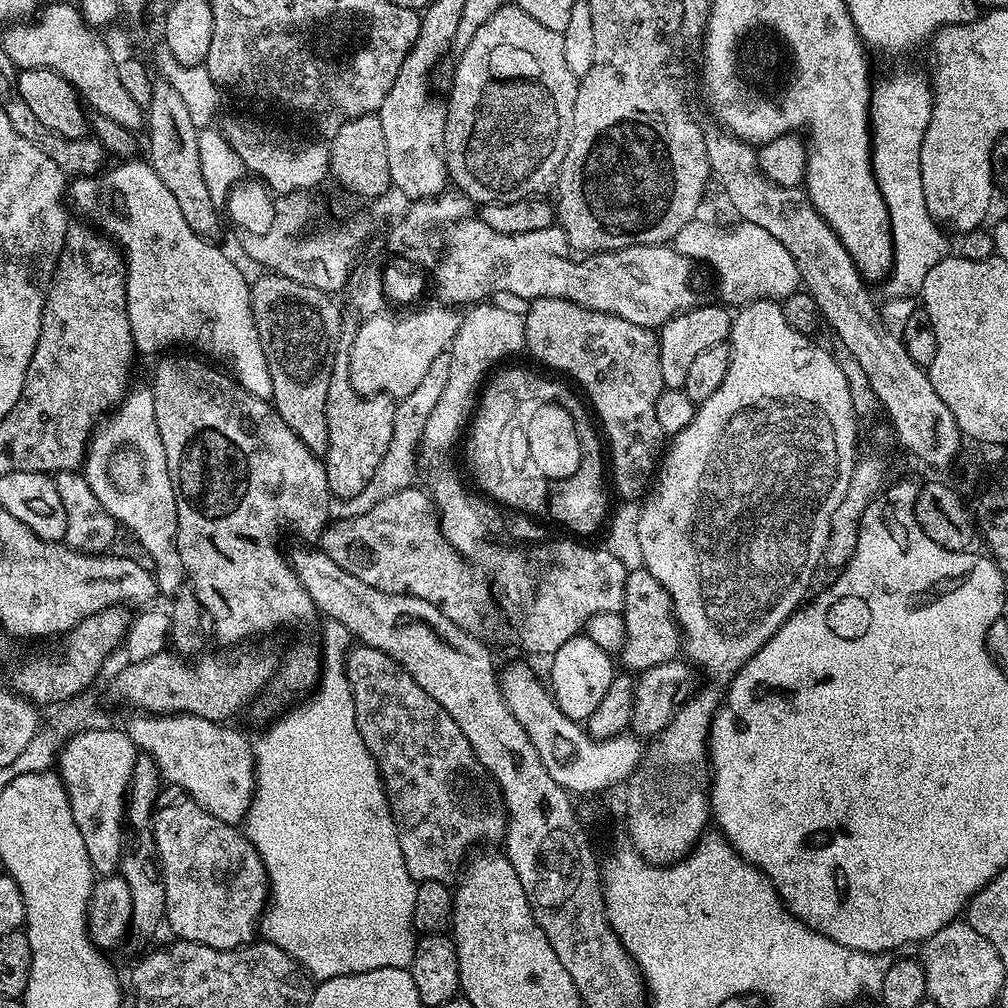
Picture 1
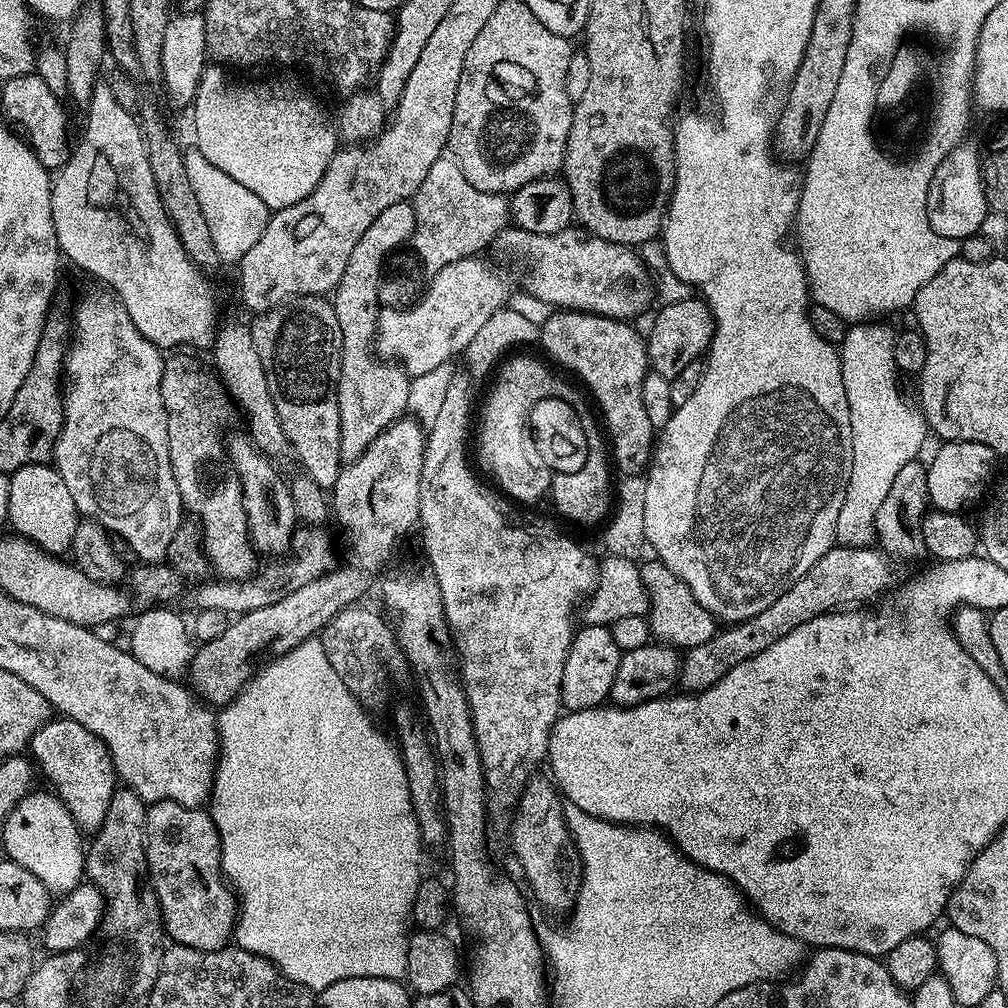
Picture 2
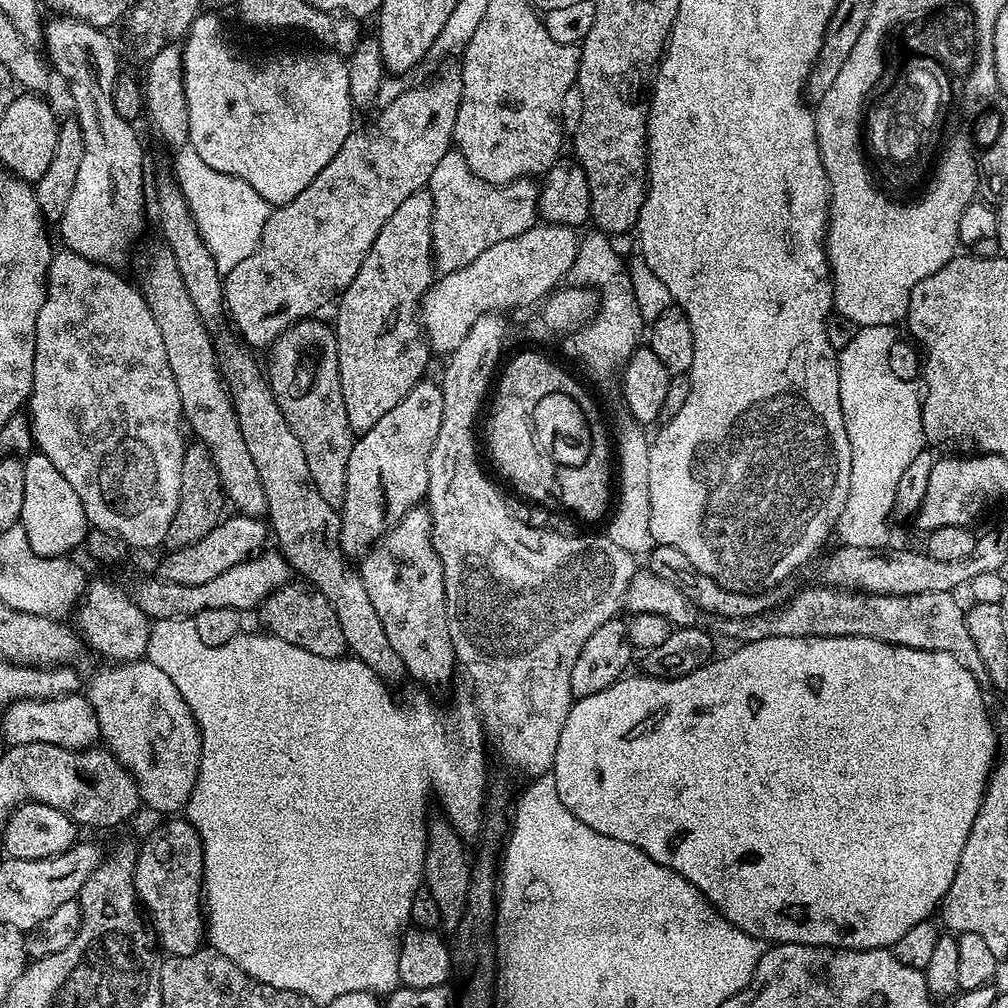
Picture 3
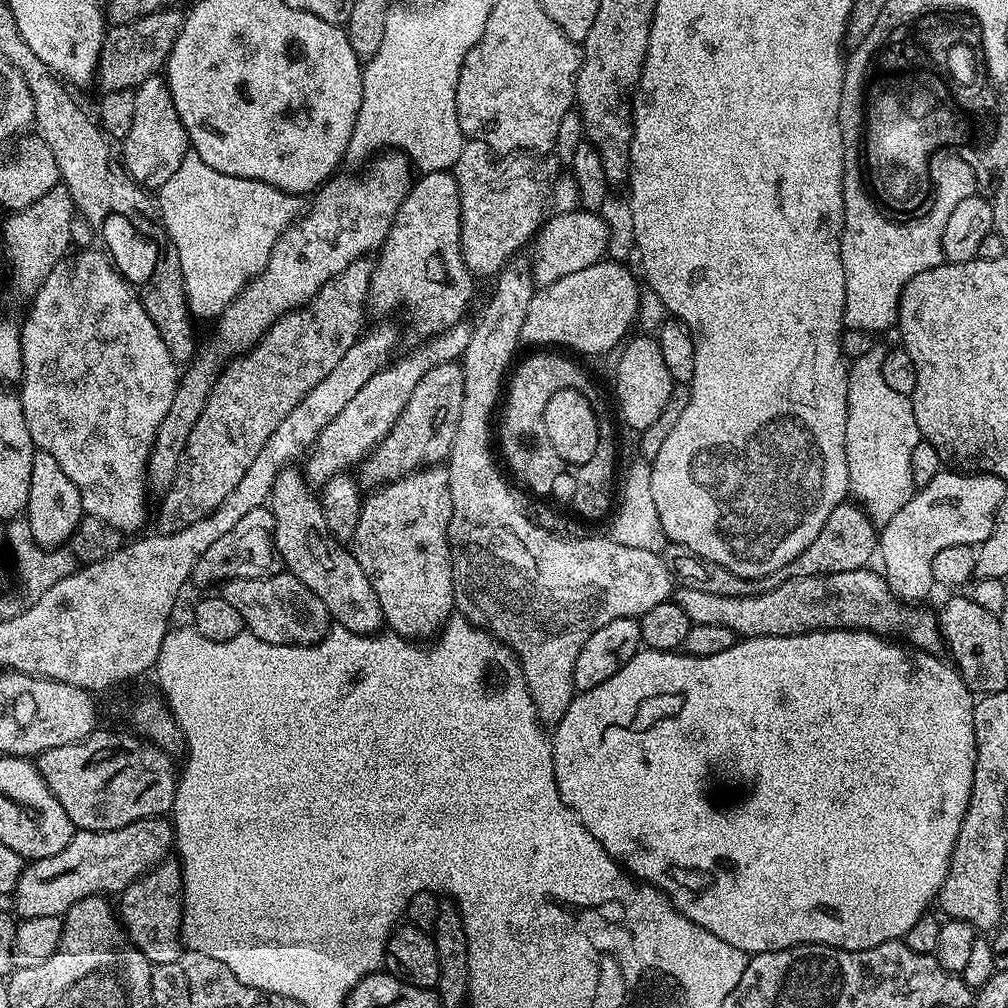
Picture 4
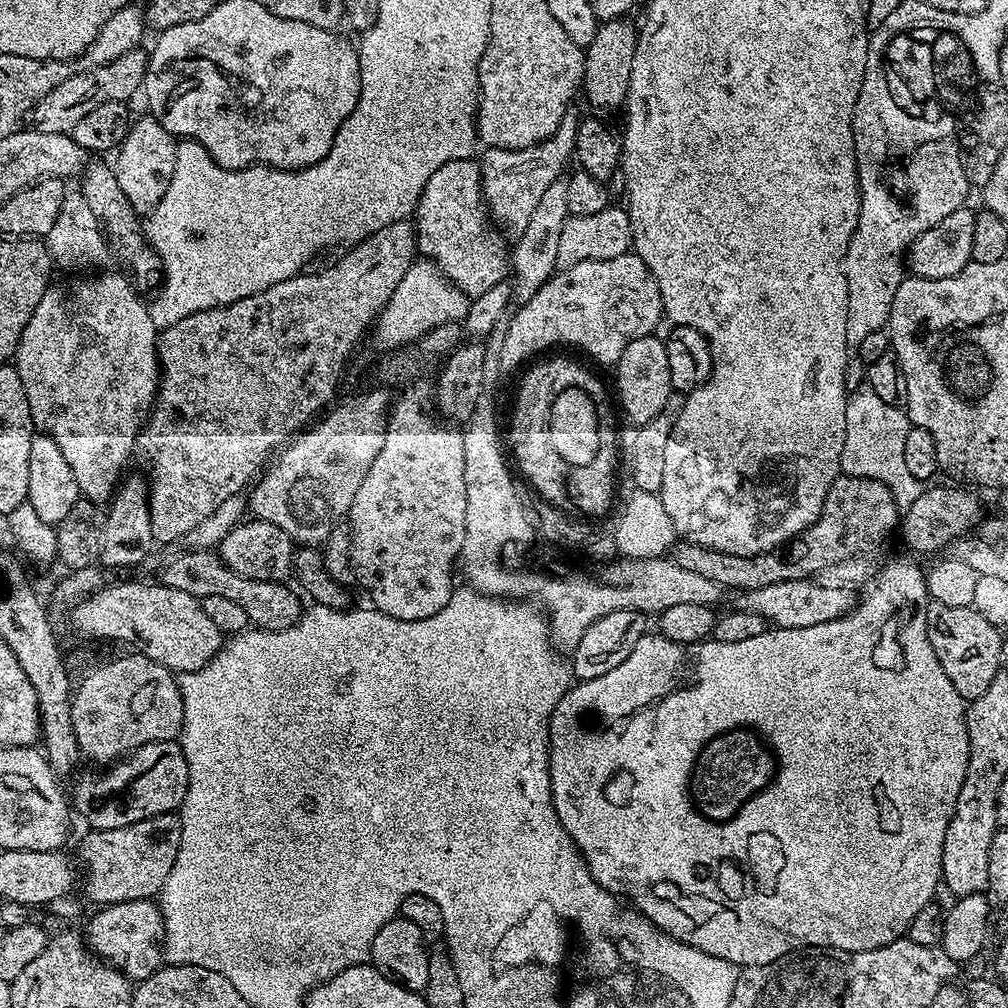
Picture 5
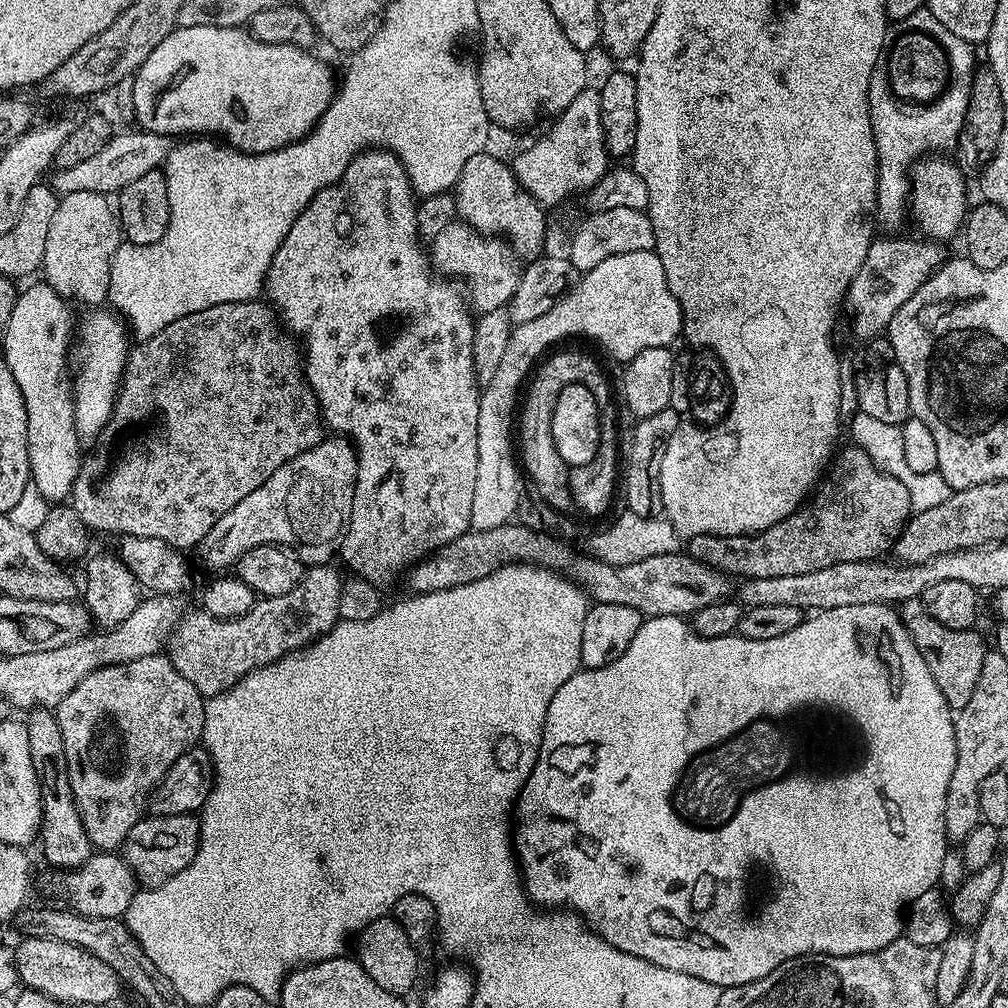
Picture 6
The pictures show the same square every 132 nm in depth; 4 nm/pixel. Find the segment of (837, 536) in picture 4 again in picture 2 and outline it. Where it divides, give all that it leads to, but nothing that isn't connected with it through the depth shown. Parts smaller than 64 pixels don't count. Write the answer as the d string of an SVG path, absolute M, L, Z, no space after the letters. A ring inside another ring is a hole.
M649 558L645 564L639 565L639 569L642 586L648 595L646 619L651 639L677 650L687 650L710 642L718 631L718 621L698 603L694 594L690 594L690 586L686 586L686 582L682 582L674 570L658 559Z

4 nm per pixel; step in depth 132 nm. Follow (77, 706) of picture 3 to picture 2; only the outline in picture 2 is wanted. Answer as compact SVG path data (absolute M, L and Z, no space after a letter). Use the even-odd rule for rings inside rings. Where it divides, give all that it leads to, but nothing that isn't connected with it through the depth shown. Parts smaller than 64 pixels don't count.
M52 718L33 734L30 752L43 779L45 776L52 783L51 791L60 797L76 825L88 834L99 832L110 798L118 787L116 765L100 737L85 724L67 718Z

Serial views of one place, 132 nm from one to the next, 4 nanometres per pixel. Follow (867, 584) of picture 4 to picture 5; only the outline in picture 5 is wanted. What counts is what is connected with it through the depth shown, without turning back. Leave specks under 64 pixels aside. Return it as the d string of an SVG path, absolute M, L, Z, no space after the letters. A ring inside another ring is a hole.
M812 580L774 582L774 586L762 586L762 590L741 592L735 597L735 607L741 612L753 612L773 628L801 628L818 626L842 618L858 603L857 593L851 588L839 588Z

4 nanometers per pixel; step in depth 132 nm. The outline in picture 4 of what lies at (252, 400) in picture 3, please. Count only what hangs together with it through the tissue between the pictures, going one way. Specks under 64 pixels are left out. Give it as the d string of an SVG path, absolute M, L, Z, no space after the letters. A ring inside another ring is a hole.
M285 466L278 478L274 478L270 507L276 523L279 559L298 582L322 598L326 610L339 627L363 636L379 633L385 622L382 606L378 606L378 594L374 594L374 586L370 586L370 578L366 578L366 570L362 570L355 555L330 534L319 499L308 491L310 485L305 473L301 469L299 472L296 466Z

